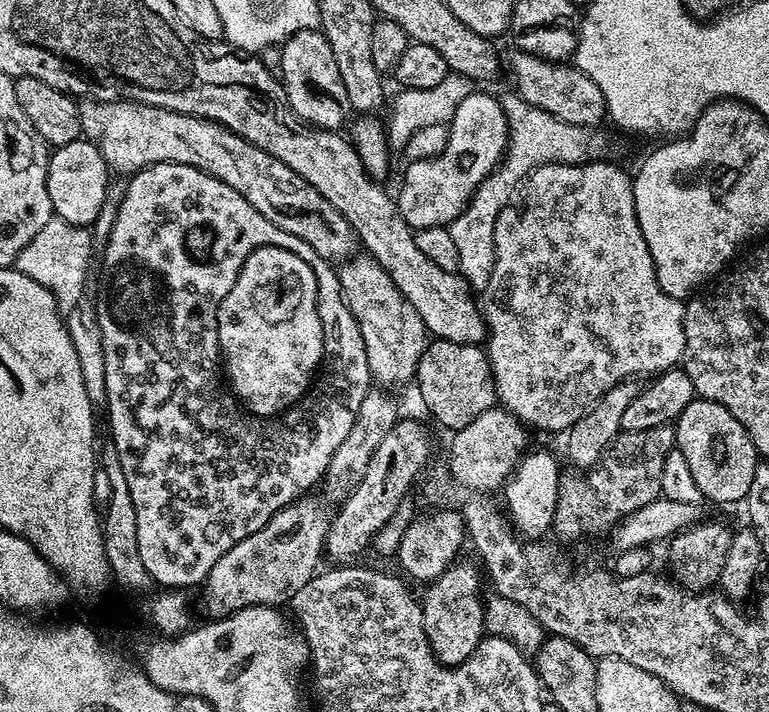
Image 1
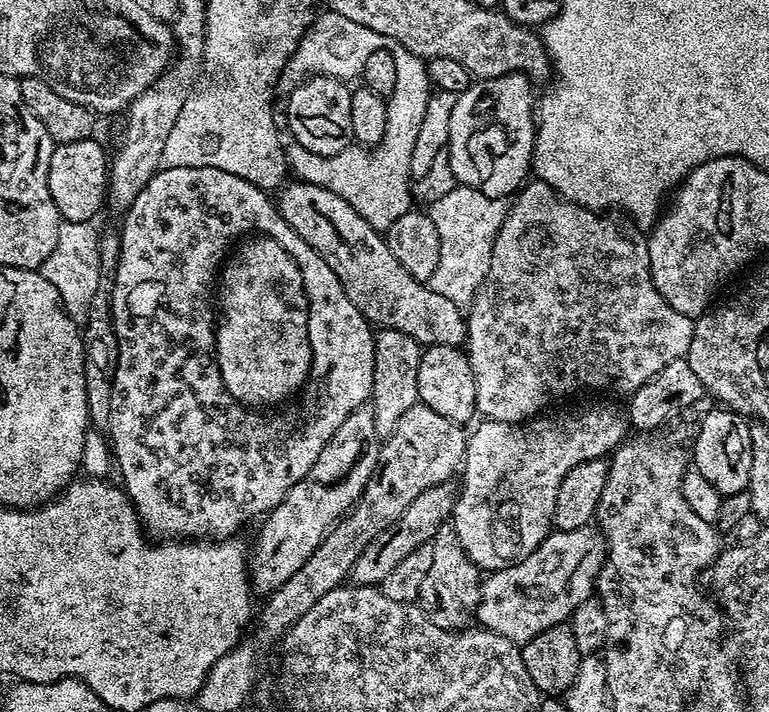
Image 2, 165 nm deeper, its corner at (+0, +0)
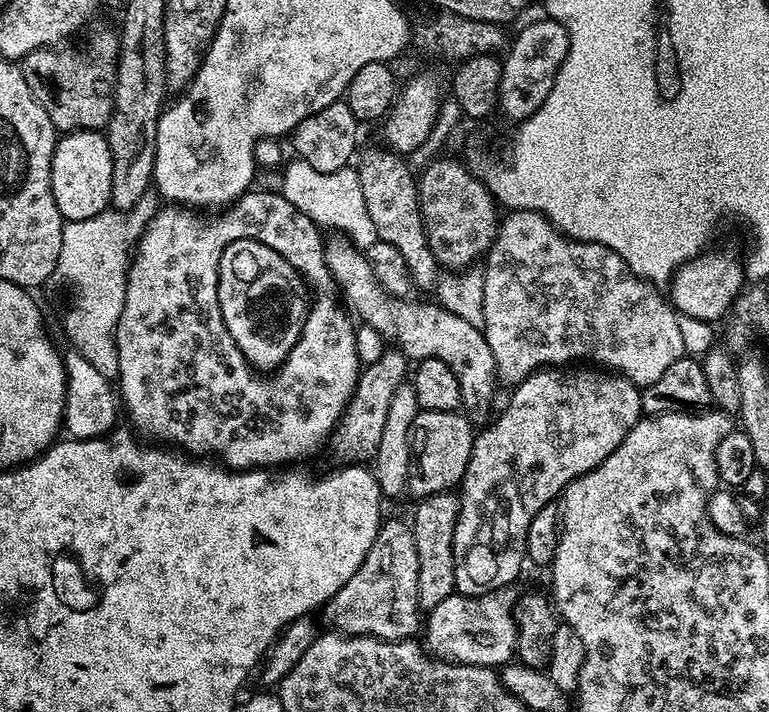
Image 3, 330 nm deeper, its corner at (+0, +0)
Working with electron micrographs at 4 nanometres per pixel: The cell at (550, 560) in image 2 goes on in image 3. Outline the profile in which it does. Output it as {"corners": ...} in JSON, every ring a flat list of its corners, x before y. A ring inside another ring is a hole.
{"corners":[[511,591,487,592,484,596,453,594,434,606,422,628,422,644,433,657,458,664,481,664,495,669,513,659,516,650,516,620,512,616]]}

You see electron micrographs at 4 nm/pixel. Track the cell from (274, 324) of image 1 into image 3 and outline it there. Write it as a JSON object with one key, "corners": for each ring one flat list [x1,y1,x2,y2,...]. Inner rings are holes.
{"corners":[[235,240,222,250,216,297,220,303,220,317,226,322,230,338,234,338,238,350,242,350,253,369,268,374,279,368,290,350,294,350,300,331,304,329,304,319,308,317,310,292,304,277,278,254,278,250,270,250,270,246,261,240]]}

